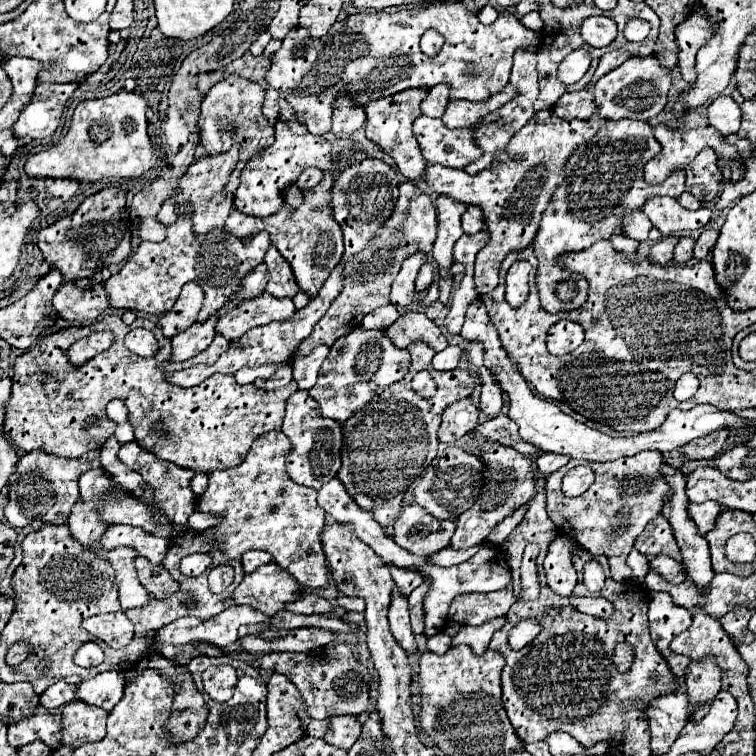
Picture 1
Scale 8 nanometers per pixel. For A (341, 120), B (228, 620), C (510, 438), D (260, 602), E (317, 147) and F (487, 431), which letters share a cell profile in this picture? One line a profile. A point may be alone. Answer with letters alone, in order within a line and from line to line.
A
B
C F
D
E

